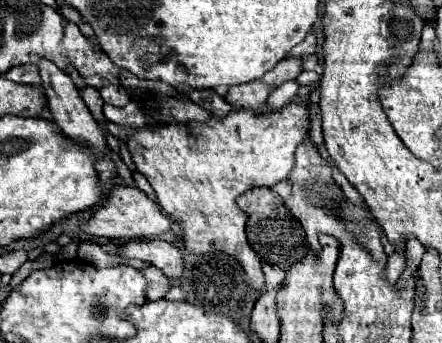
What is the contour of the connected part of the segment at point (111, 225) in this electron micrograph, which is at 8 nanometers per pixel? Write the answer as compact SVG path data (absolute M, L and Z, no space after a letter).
M118 185L112 189L110 197L104 201L104 205L92 215L92 219L82 225L82 229L90 235L96 237L106 237L106 239L150 239L160 233L166 233L172 227L174 219L166 215L156 201L152 201L144 191L138 187L126 187Z

